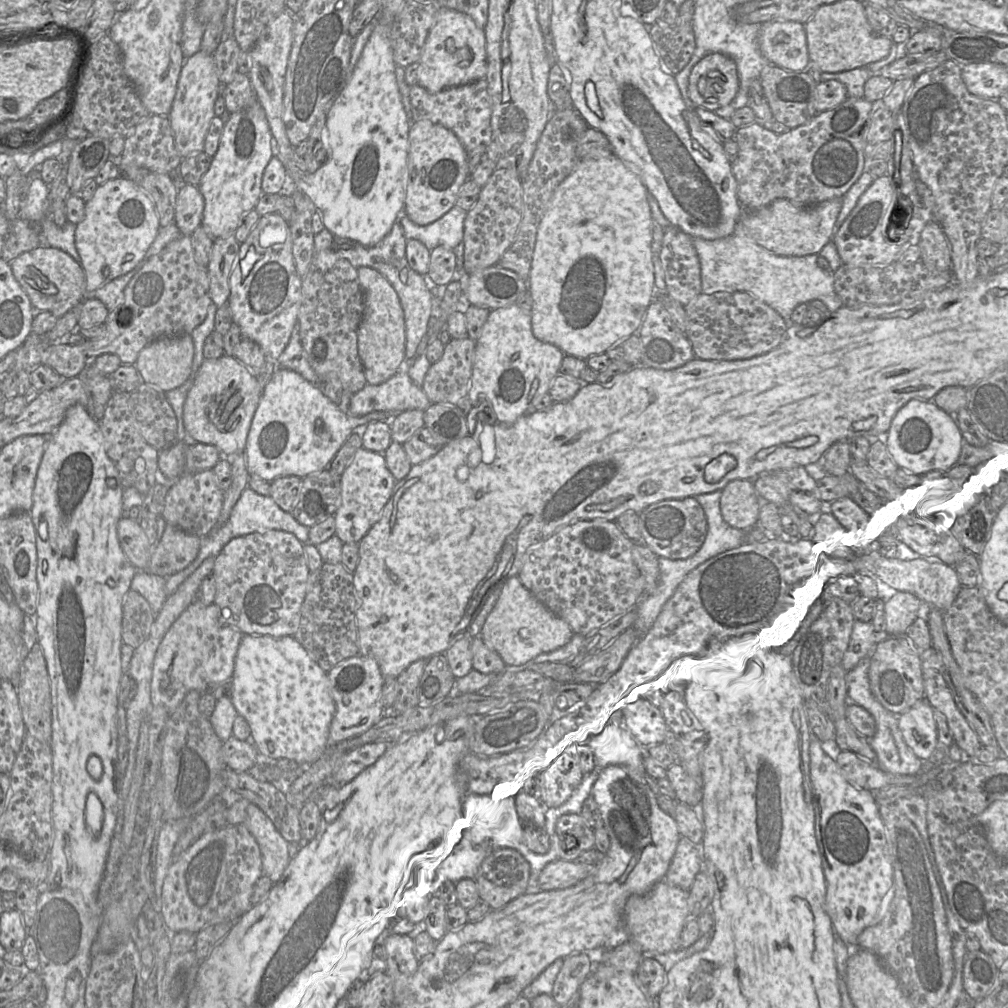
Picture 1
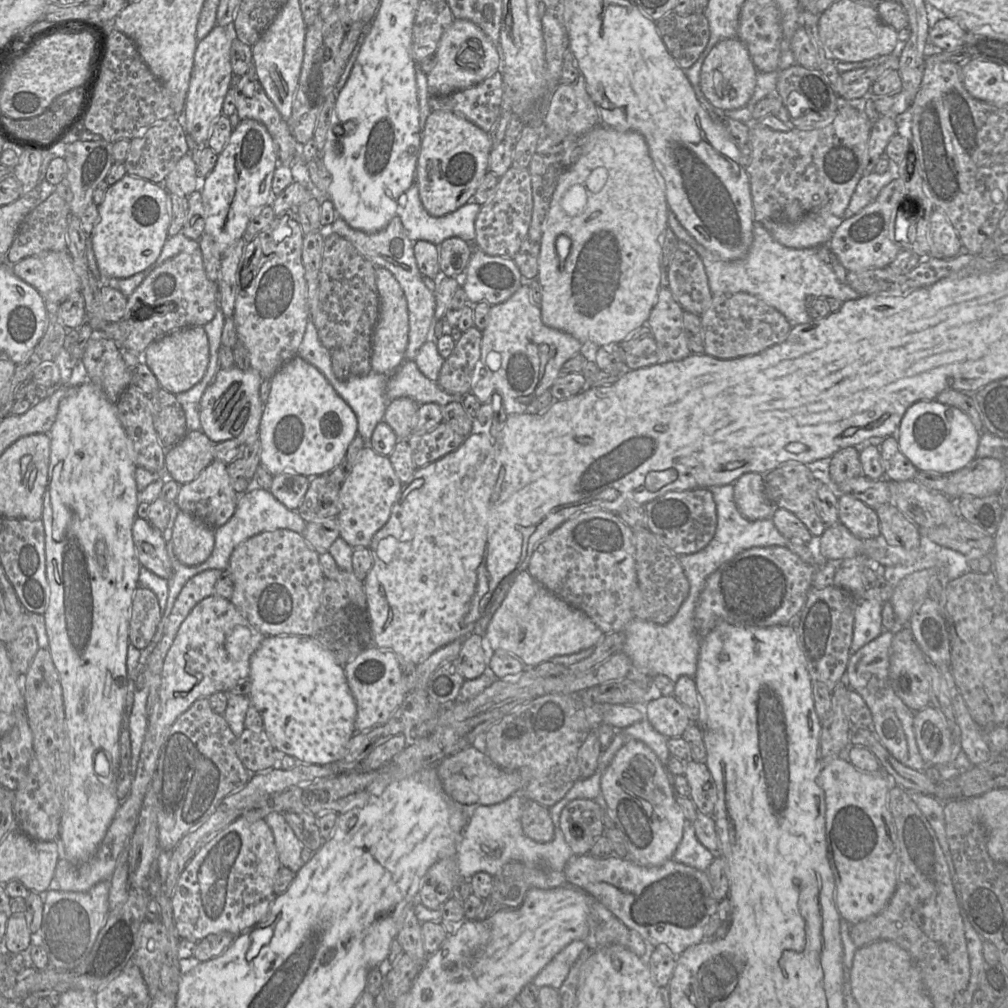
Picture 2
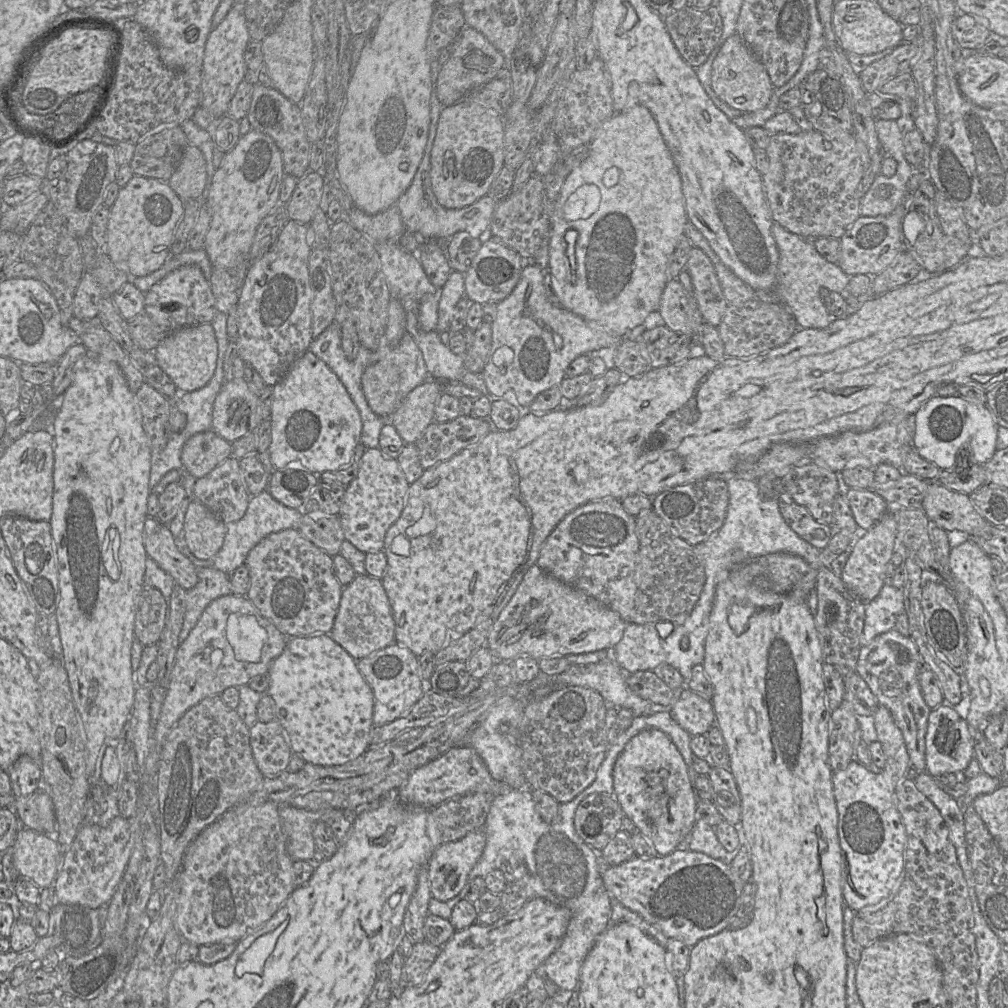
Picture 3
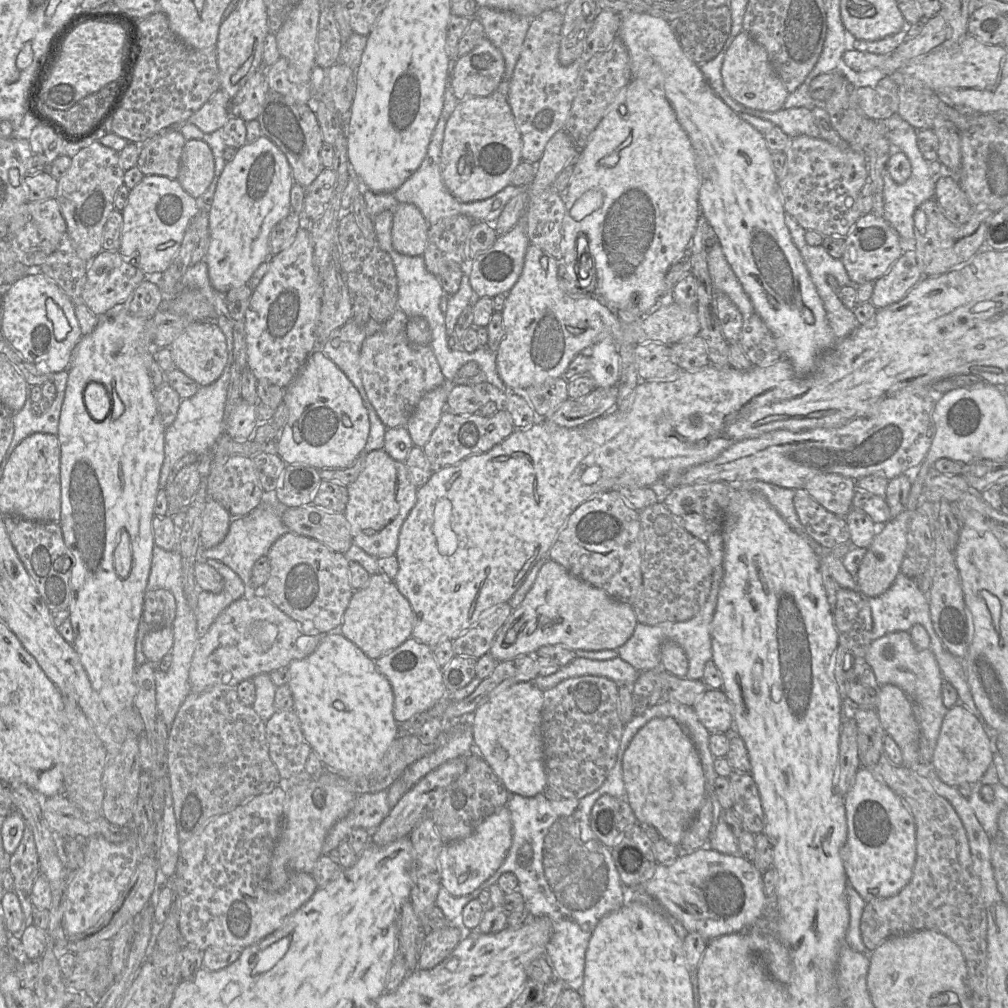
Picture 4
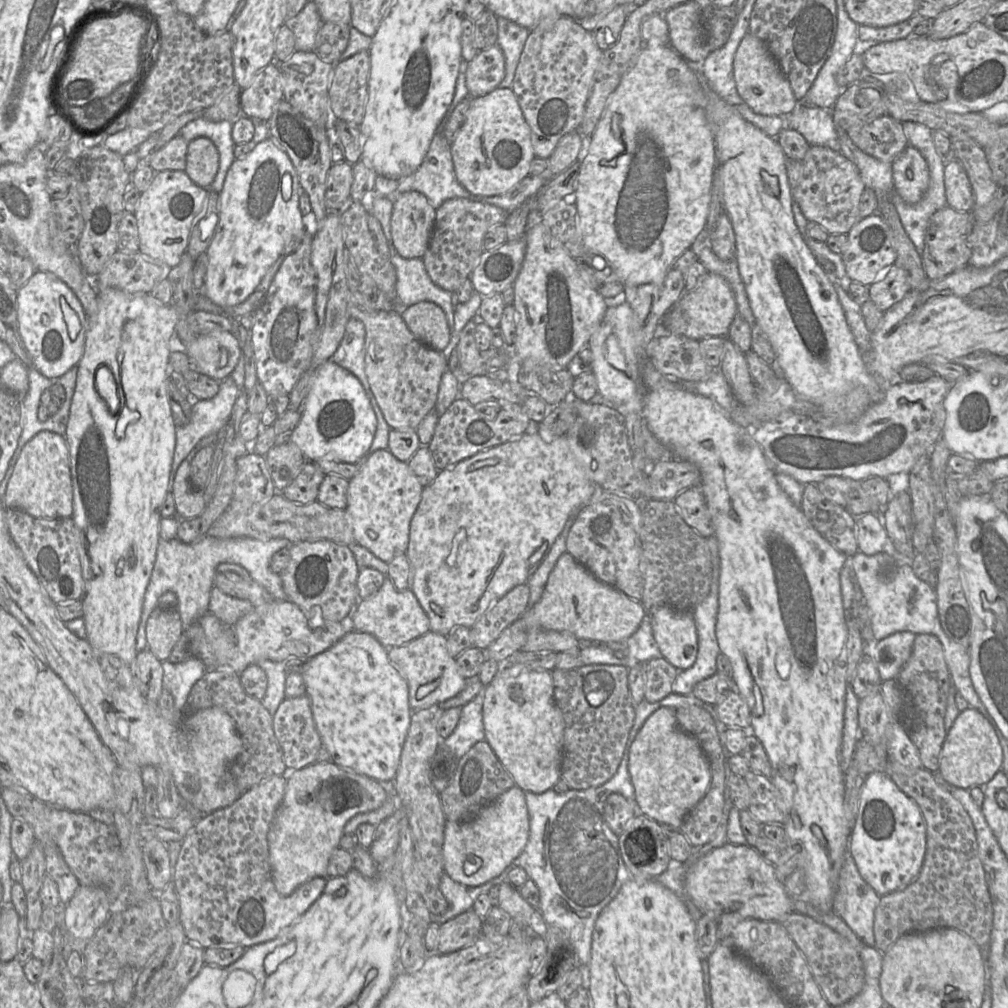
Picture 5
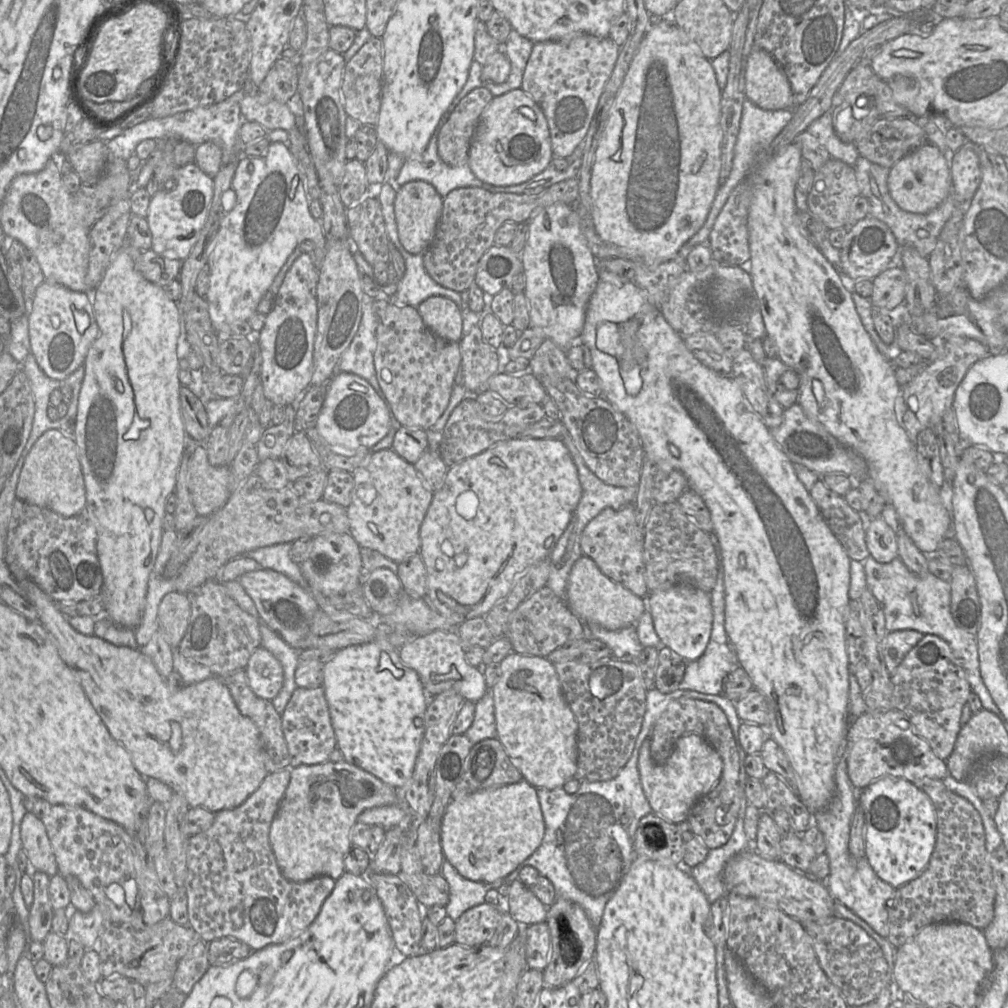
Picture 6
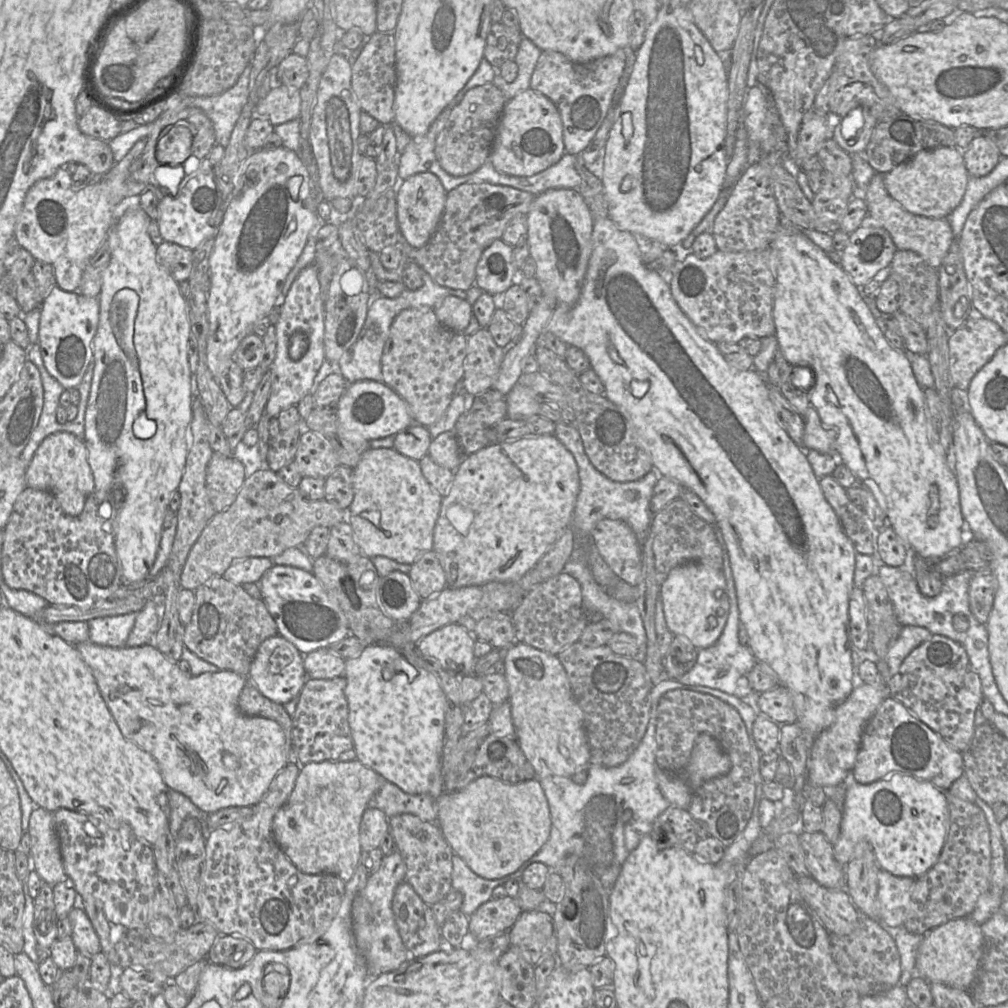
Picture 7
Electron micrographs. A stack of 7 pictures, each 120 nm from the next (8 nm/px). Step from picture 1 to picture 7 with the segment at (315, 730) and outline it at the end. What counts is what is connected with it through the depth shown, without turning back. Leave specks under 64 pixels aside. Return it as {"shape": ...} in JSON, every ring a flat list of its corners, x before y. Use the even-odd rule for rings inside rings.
{"shape":[[371,644,365,646,361,654,355,658,349,658,345,661,344,676,346,679,345,696,348,703,348,722,353,739,353,749,356,753,356,760,364,766,371,768,381,775,386,781,389,781,408,794,429,794,438,798,443,789,442,780,442,757,444,744,444,726,447,699,443,693,439,682,434,674,413,666,400,652,389,644]]}

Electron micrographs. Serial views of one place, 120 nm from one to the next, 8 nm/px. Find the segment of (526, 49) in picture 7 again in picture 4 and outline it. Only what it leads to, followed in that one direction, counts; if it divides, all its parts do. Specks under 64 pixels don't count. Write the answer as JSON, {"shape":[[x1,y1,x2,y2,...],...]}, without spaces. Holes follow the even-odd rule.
{"shape":[[479,7,475,17,483,25,486,38,502,53,504,78,510,80,529,29,530,18,513,11]]}

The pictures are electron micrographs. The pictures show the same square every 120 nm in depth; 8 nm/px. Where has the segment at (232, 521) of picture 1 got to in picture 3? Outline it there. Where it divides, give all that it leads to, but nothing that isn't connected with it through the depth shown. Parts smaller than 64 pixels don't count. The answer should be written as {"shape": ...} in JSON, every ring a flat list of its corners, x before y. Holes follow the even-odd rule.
{"shape":[[266,489,257,495,251,496,247,511,241,519,226,524,226,535,223,545,215,556,207,560,198,559,194,555,190,558,198,565,216,568,226,574,230,574,238,567,244,565,249,552,269,534,286,529,298,529,302,516,302,510,286,507,275,500,268,489]]}

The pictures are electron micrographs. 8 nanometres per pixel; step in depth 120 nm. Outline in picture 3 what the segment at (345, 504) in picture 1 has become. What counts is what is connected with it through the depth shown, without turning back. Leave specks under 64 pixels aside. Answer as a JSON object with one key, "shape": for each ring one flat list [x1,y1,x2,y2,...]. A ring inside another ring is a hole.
{"shape":[[378,447,365,448,359,462,357,476,346,487,339,513,345,539,349,540,358,550,365,554,382,551,388,529,402,513,409,486,410,484,407,482,397,459,385,456]]}

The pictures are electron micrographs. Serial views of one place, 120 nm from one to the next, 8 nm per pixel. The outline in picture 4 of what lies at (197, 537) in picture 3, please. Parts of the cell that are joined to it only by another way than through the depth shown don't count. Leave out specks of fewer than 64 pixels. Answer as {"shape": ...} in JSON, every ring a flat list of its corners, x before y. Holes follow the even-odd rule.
{"shape":[[209,498,202,516,200,542,203,548,220,543,226,536,232,520,231,514,220,503]]}

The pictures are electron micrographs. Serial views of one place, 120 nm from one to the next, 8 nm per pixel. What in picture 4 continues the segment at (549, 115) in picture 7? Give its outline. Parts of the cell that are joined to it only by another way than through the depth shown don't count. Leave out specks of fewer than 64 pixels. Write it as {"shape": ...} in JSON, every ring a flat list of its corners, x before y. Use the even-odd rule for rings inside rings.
{"shape":[[493,93,461,100,446,122,441,147,441,175,448,191,460,202,485,200,510,185,516,167,522,162,522,139,508,98]]}

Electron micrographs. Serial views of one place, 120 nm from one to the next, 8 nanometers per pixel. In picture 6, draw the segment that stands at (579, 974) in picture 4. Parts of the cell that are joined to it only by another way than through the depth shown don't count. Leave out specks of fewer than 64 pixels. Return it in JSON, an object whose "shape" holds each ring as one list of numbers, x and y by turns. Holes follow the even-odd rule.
{"shape":[[655,687,646,696,646,711,642,727,635,742,632,755,618,775,608,781,581,781,577,792,568,794,563,787,553,790,536,788,545,823,545,834,541,845,521,866,531,866,553,884,556,899,561,898,579,905,595,929,598,929,605,906,634,859,632,839,638,823,652,813,643,792,638,771,639,750,651,733,656,721,668,704,686,697,717,704,725,713,735,739,742,723,736,713,734,702,721,694,704,694,694,690,677,689,662,693]]}

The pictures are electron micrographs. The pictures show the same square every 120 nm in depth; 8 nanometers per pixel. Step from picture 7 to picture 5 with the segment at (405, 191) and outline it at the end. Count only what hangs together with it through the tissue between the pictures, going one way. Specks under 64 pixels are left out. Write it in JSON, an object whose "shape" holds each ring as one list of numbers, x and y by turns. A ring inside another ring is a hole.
{"shape":[[420,192,396,194,391,216,391,236,397,253,406,259,421,258,427,251,436,209]]}

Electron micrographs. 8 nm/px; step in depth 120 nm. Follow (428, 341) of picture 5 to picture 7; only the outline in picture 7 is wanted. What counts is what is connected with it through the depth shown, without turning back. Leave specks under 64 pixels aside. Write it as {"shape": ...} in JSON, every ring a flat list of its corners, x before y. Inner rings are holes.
{"shape":[[455,296,444,298,433,312,443,326,460,333,468,327,473,315,472,305]]}

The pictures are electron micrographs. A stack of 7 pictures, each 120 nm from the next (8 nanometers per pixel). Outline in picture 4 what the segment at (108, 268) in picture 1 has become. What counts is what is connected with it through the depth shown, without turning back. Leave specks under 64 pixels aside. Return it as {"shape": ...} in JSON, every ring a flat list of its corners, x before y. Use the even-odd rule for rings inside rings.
{"shape":[[147,175,130,189,126,206,122,210,123,228,119,252,136,262,145,274,164,272,168,269,183,240,192,219,199,214,197,199,189,195,176,179,159,175]]}

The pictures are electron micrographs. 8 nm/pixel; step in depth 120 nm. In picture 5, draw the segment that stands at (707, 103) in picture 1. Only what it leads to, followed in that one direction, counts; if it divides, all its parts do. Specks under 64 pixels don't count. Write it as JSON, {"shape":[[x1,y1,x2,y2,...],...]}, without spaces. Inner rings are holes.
{"shape":[[747,33,741,40,733,61,736,89,744,103,757,114,786,116,798,104,790,83,782,72,777,60,766,44,759,38]]}

